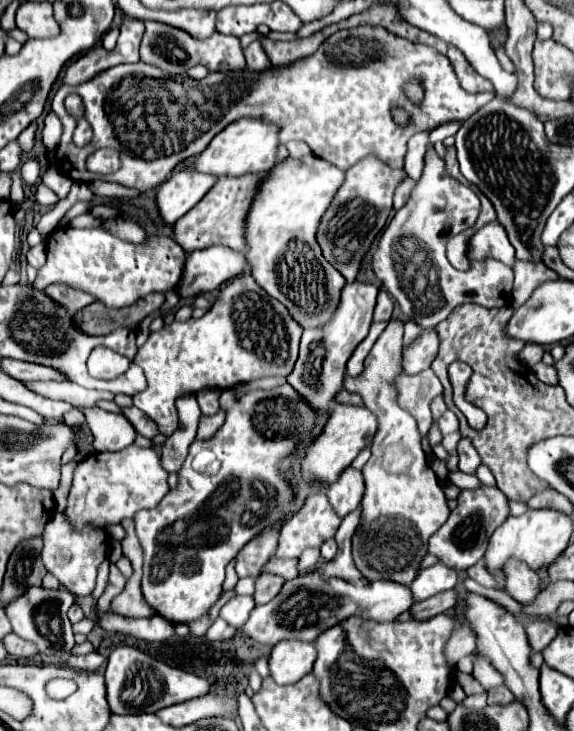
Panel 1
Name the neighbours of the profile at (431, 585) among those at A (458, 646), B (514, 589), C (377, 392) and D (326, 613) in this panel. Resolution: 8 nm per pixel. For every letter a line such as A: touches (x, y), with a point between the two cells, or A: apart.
A: apart
B: apart
C: touches (414, 579)
D: touches (411, 594)

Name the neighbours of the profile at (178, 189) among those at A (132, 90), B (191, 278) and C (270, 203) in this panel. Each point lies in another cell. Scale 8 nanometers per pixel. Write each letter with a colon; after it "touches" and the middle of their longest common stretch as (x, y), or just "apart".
A: touches (166, 178)
B: apart
C: apart

